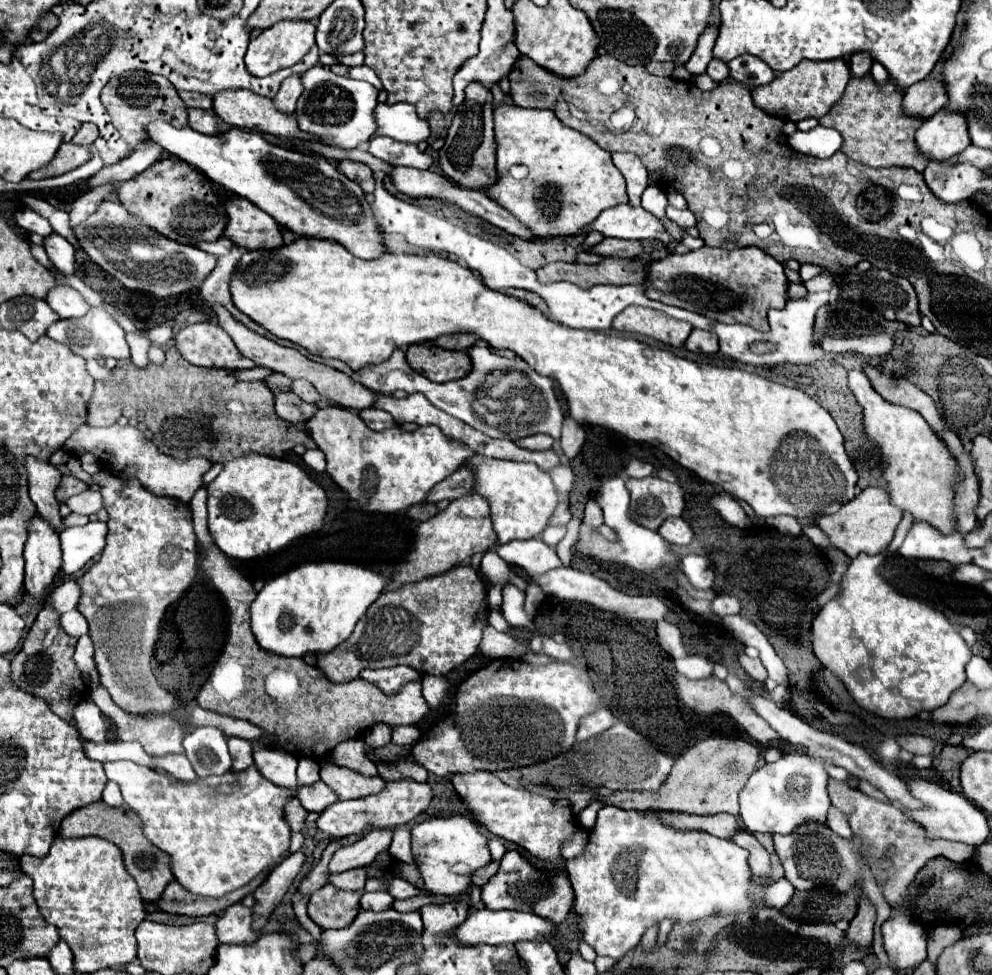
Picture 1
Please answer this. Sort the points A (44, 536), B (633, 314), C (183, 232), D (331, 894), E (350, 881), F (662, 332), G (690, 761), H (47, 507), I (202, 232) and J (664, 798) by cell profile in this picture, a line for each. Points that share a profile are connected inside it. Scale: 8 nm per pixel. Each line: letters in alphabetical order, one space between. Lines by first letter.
A
B F
C I
D
E
G J
H

